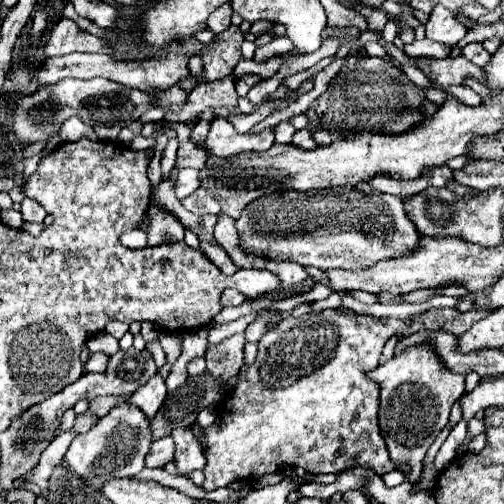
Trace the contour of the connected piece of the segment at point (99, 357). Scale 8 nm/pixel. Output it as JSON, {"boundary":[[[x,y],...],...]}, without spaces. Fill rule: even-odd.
{"boundary":[[[95,352],[85,362],[85,372],[103,372],[107,368],[107,356],[103,352]]]}

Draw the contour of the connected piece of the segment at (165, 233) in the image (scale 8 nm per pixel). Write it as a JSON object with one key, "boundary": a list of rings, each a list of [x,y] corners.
{"boundary":[[[151,206],[149,208],[149,246],[157,246],[157,244],[169,244],[169,242],[181,242],[183,240],[183,228],[181,222],[167,210],[159,208],[159,206]]]}

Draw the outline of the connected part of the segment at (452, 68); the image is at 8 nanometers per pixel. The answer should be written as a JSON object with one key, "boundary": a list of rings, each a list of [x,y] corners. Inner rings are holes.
{"boundary":[[[463,55],[456,58],[446,57],[444,59],[429,57],[429,61],[429,76],[432,79],[439,79],[439,82],[445,84],[445,86],[461,85],[461,80],[463,80],[467,74],[469,74],[469,76],[475,76],[475,78],[485,86],[483,68],[475,66],[475,64]]]}

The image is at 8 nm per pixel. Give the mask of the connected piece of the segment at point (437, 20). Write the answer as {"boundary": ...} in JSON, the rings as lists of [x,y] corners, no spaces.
{"boundary":[[[437,4],[433,8],[433,12],[425,24],[425,30],[427,30],[429,40],[439,42],[449,48],[455,48],[467,32],[467,28],[455,18],[455,14],[449,12],[447,8],[443,8],[441,4]]]}

